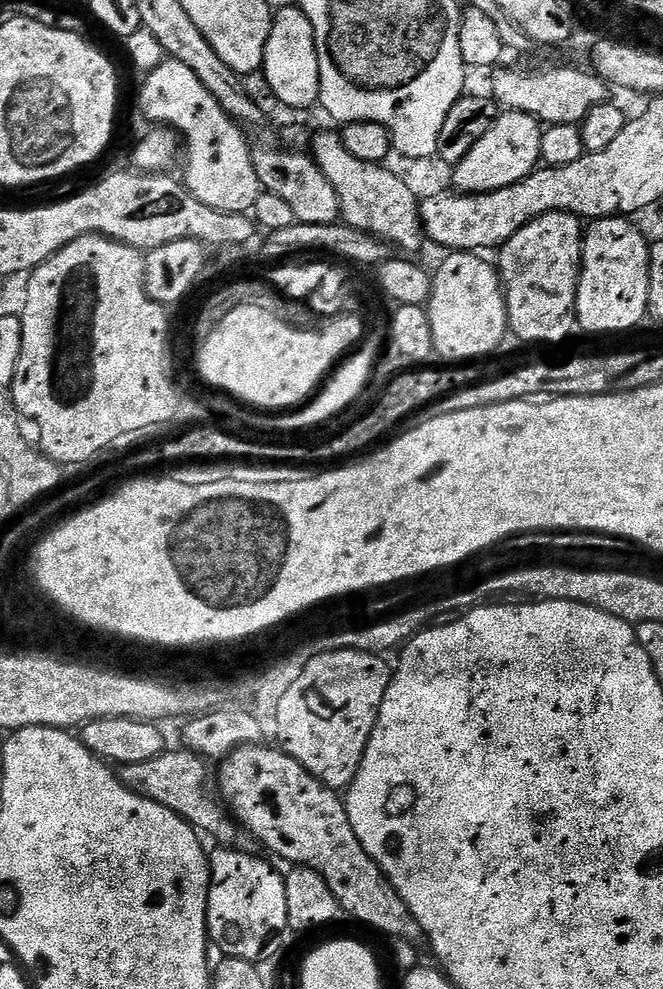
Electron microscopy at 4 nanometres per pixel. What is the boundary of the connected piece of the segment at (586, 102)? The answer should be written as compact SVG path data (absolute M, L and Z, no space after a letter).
M503 68L491 73L491 95L497 105L509 112L530 114L544 126L579 126L584 123L586 114L594 110L594 106L602 106L610 100L608 81L589 69L587 72L584 68L548 68L545 72L524 73L516 68Z

